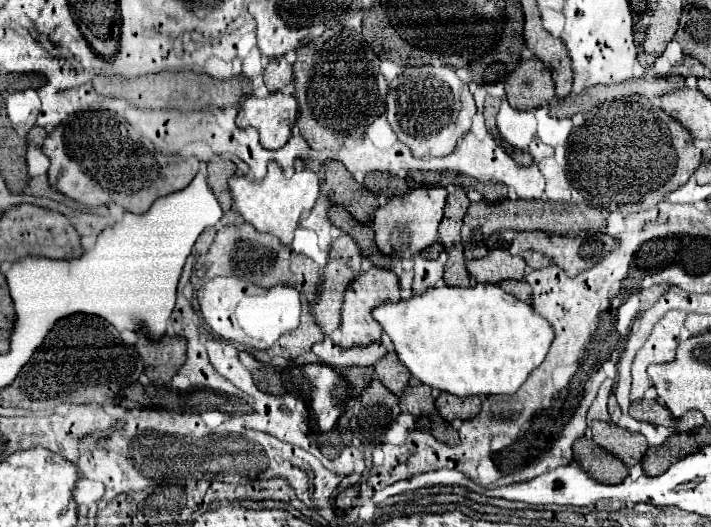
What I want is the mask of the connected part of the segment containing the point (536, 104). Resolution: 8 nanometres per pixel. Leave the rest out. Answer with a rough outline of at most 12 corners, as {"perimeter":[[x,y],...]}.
{"perimeter":[[538,58],[506,78],[516,110],[540,108],[556,96],[550,70]]}

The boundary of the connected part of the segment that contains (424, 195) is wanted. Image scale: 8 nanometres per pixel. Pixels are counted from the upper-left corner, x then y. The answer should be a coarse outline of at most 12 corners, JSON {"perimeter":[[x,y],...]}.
{"perimeter":[[446,190],[390,198],[372,222],[380,252],[410,258],[436,240]]}

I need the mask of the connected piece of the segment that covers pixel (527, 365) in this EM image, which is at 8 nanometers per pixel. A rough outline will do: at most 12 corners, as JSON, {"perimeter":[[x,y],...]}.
{"perimeter":[[494,284],[374,320],[416,380],[512,396],[554,328]]}

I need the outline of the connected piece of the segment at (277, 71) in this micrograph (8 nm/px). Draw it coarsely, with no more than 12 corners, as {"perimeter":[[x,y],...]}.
{"perimeter":[[286,58],[270,60],[264,70],[268,92],[278,92],[294,80]]}

